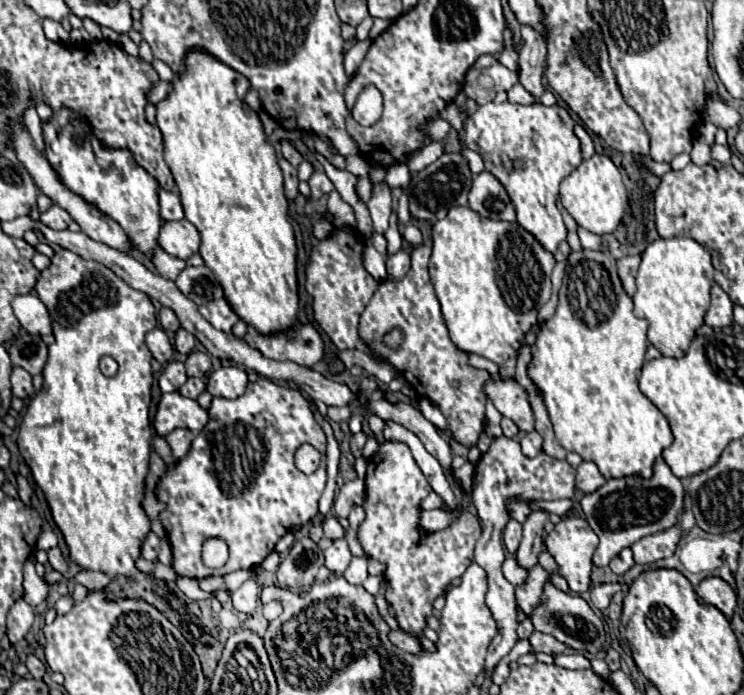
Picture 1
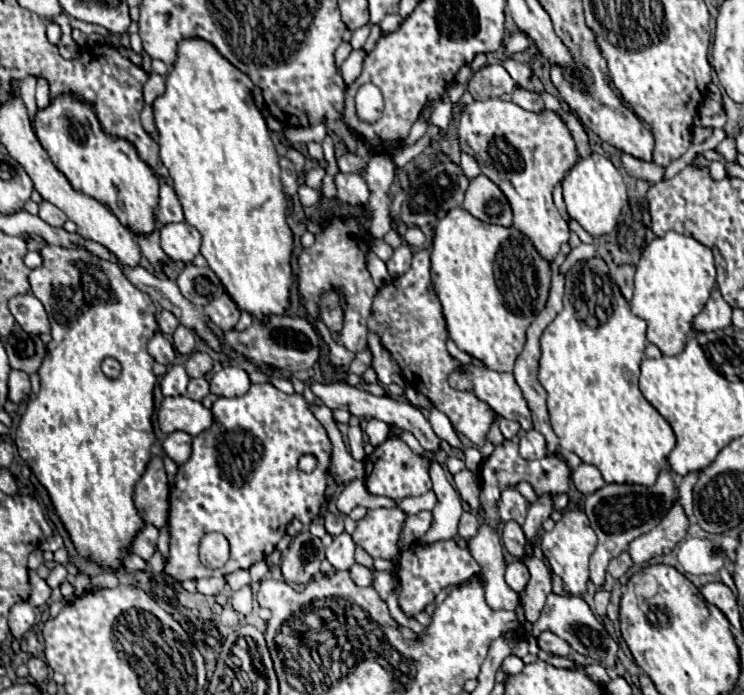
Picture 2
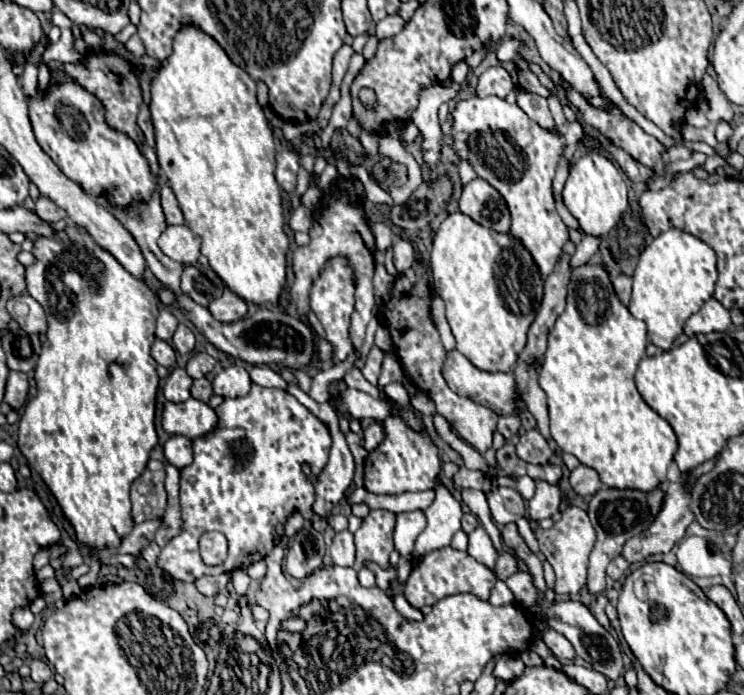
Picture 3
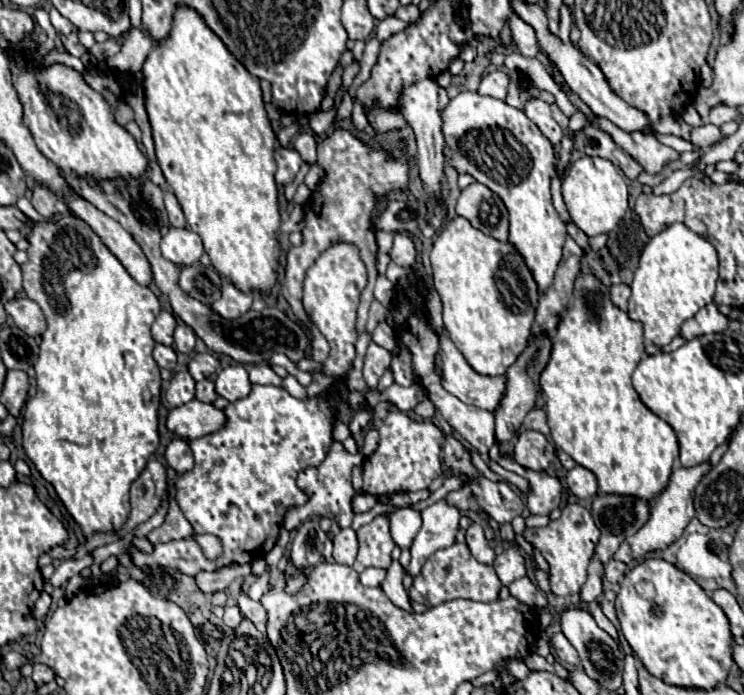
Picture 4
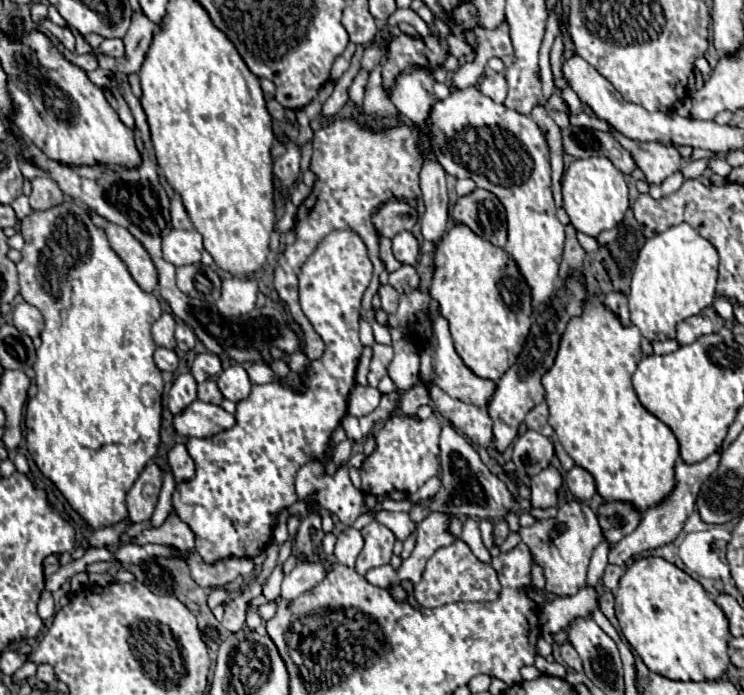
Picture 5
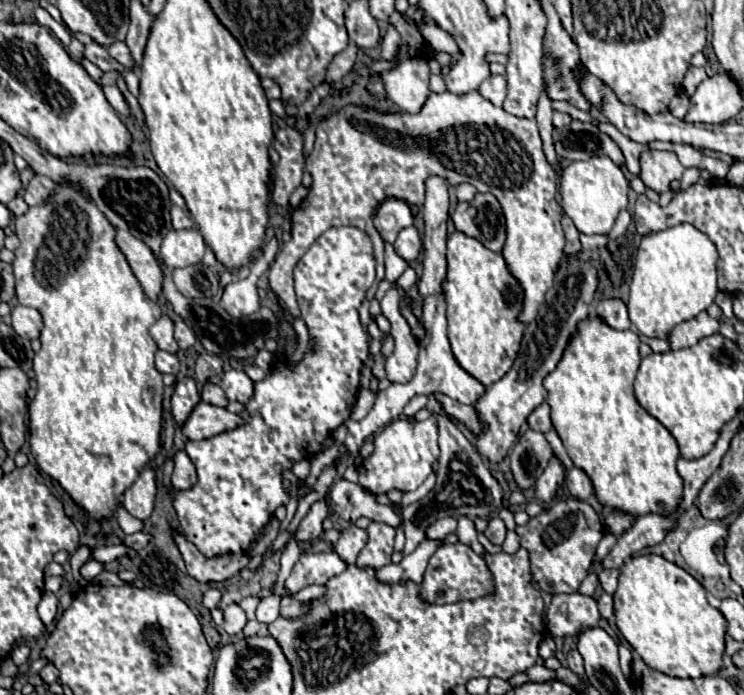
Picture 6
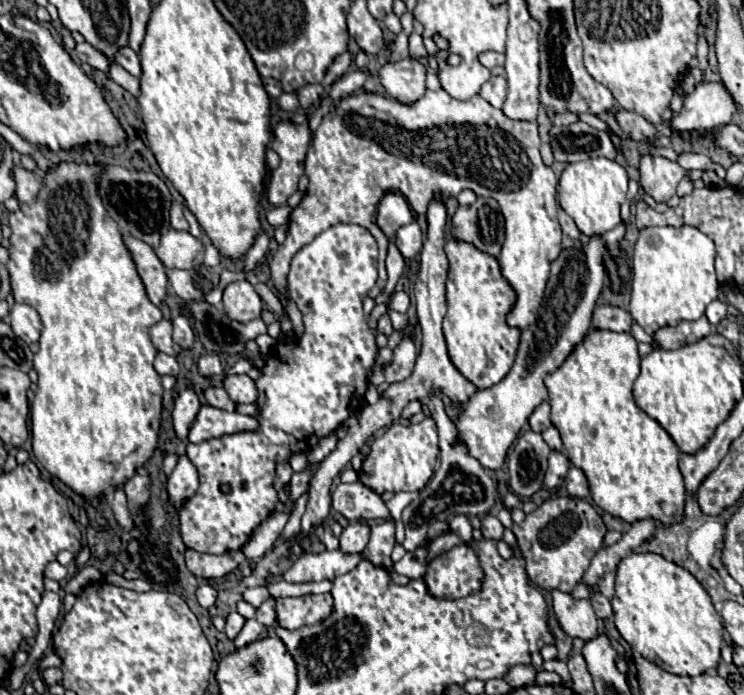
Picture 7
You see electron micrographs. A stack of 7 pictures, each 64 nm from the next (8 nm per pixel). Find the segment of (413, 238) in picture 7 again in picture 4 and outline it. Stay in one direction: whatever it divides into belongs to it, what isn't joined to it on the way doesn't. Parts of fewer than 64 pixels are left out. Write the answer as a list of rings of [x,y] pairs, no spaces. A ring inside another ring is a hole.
[[[396,234],[394,236],[394,246],[390,252],[392,262],[396,262],[398,266],[410,268],[416,262],[416,246],[412,242],[412,238],[408,234]]]

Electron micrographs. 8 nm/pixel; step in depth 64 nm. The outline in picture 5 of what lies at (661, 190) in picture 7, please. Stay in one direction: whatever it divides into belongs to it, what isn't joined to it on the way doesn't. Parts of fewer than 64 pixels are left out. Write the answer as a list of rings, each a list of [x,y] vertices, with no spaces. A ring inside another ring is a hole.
[[[616,130],[612,134],[626,150],[630,150],[636,166],[644,172],[648,184],[662,184],[670,174],[682,170],[682,158],[674,148],[664,148],[658,142],[632,142]]]

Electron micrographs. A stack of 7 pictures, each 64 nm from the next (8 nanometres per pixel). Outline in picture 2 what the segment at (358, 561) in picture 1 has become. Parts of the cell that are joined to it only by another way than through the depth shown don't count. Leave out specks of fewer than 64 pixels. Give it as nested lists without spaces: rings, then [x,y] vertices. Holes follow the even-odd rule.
[[[354,564],[350,568],[350,574],[352,574],[352,580],[358,584],[358,586],[370,586],[372,584],[372,574],[368,568],[360,566],[360,564]]]

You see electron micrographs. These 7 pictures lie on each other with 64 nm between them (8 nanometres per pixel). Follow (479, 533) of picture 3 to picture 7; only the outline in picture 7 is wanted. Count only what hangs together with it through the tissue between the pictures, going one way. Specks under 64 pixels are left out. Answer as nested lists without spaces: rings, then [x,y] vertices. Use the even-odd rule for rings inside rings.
[[[458,514],[450,520],[450,530],[456,532],[464,542],[470,542],[472,540],[472,526],[468,522],[468,518],[464,514]]]

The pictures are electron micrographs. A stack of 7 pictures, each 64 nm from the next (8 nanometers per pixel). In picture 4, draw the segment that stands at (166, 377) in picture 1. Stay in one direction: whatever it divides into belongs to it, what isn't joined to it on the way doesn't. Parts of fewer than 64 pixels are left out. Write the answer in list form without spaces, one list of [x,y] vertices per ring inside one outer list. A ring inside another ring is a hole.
[[[186,370],[176,372],[170,380],[170,388],[166,390],[166,400],[170,408],[178,408],[184,402],[190,402],[194,398],[194,384],[194,378]]]

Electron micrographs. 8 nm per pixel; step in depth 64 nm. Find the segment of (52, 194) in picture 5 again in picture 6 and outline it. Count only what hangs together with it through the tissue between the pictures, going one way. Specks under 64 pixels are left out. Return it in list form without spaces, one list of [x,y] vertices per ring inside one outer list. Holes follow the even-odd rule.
[[[34,174],[34,178],[28,182],[26,190],[24,190],[24,200],[28,206],[36,206],[40,202],[44,202],[44,198],[48,198],[48,190],[52,190],[54,182],[48,176],[40,176]]]

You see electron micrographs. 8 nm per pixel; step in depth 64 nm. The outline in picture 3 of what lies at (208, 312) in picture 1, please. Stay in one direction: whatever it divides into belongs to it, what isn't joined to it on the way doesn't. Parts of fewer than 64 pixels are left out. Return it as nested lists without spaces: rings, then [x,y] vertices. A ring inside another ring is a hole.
[[[224,288],[224,294],[220,298],[216,298],[216,300],[212,300],[208,310],[220,322],[236,322],[236,320],[246,316],[248,302],[242,300],[240,296],[236,296],[230,288]]]

